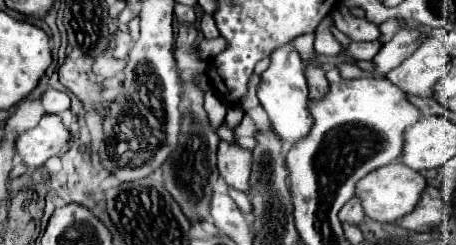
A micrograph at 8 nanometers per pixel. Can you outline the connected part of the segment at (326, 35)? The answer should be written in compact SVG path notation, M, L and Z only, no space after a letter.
M327 16L321 26L315 30L315 52L321 56L337 56L343 52L341 42L337 42L333 38L333 34L329 32L331 26L331 16Z

